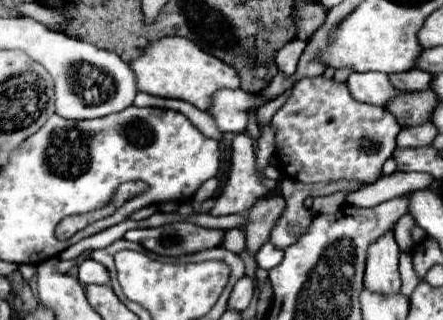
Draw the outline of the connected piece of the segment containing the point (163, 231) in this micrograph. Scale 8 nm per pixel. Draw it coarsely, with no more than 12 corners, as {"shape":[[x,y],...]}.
{"shape":[[187,221],[131,229],[127,241],[179,257],[219,247],[223,229]]}

